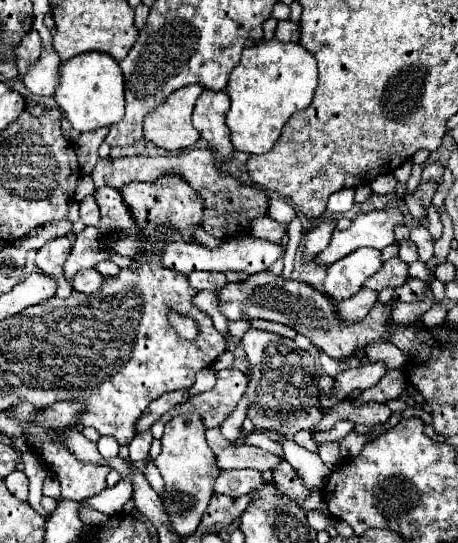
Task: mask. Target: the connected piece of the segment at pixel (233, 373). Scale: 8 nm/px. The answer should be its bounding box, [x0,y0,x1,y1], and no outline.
[153,368,247,438]

